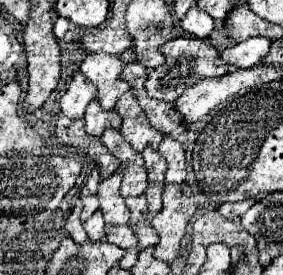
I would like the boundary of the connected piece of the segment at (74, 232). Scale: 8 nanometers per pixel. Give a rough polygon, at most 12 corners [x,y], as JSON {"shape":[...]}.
{"shape":[[76,204],[66,220],[64,229],[74,242],[86,242],[80,220],[82,204]]}

